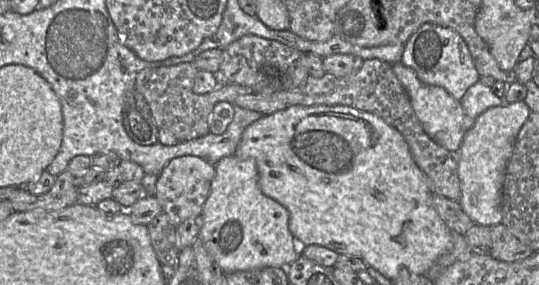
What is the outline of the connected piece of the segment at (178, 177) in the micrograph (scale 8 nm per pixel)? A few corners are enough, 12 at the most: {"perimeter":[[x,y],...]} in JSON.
{"perimeter":[[184,155],[158,176],[155,197],[171,224],[201,218],[215,166]]}

